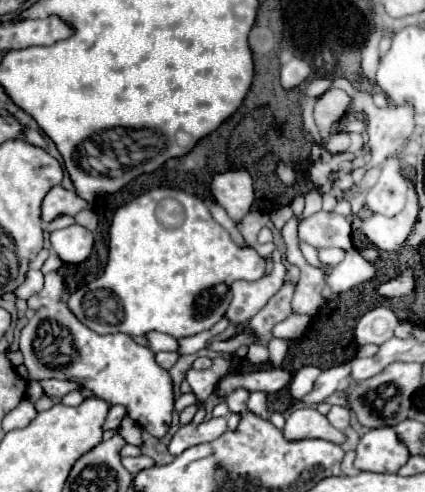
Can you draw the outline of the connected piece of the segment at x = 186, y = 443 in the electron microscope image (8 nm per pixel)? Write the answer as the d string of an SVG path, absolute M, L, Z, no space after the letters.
M224 418L224 424L216 424L216 430L212 430L212 426L209 424L189 422L189 424L181 426L179 432L171 438L171 442L167 446L169 448L169 454L171 456L179 456L183 450L187 450L187 448L191 448L195 444L215 440L217 436L221 436L228 429L226 418Z

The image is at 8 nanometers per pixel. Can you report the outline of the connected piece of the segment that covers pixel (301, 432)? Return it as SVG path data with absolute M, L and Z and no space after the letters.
M315 408L295 410L285 422L283 436L289 442L307 440L307 438L321 438L321 440L341 444L345 440L345 434L339 432L337 428L331 428L331 424L327 424L327 418L323 414L319 414Z

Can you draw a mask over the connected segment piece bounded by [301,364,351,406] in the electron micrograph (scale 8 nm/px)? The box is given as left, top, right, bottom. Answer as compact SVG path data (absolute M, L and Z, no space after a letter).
M339 364L335 368L325 370L317 380L315 380L315 388L301 400L303 404L311 406L311 404L319 404L325 398L329 398L335 390L339 390L339 386L345 382L345 378L349 376L351 366L349 364Z

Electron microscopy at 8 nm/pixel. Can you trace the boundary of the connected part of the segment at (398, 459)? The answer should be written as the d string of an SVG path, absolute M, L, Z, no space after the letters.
M375 428L361 436L355 468L369 472L395 474L409 460L407 448L399 444L393 428Z

